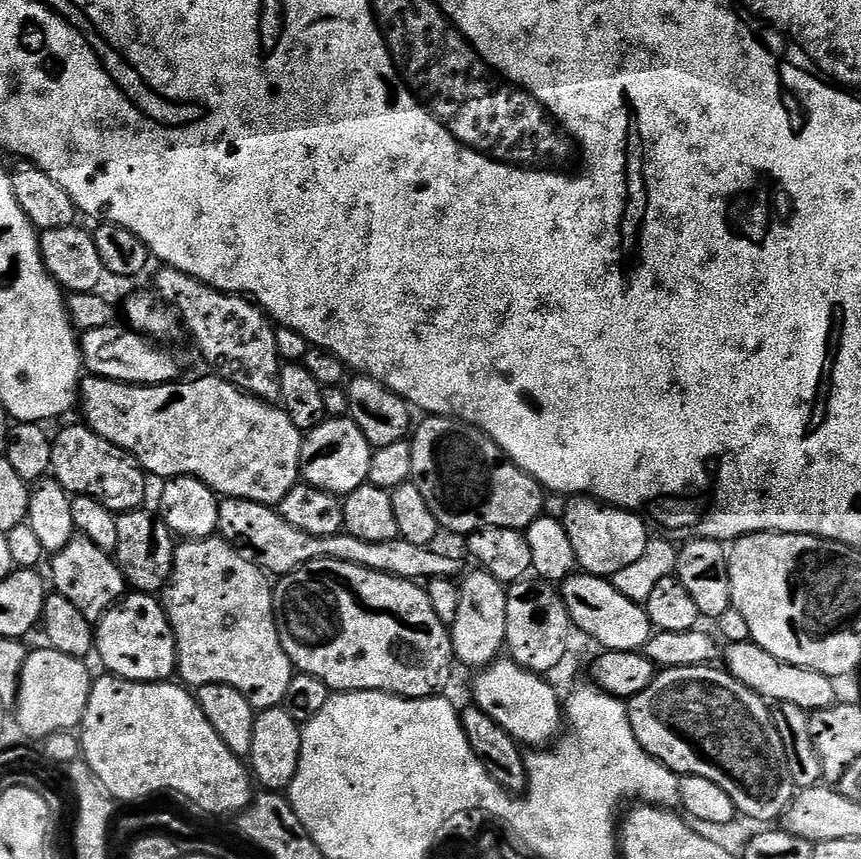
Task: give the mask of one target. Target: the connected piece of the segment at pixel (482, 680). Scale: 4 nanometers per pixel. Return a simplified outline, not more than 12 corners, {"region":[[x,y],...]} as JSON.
{"region":[[511,658],[475,673],[472,696],[521,745],[562,732],[562,700]]}

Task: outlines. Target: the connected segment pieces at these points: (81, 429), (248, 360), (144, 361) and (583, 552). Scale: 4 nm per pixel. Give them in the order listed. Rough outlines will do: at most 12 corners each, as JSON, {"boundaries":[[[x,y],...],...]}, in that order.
{"boundaries":[[[80,422],[51,443],[51,479],[117,514],[144,507],[146,473]],[[182,270],[155,295],[218,375],[279,401],[276,328],[255,300]],[[113,322],[79,333],[84,372],[123,384],[179,381],[180,360]],[[591,498],[563,521],[576,563],[611,578],[646,554],[649,525]]]}

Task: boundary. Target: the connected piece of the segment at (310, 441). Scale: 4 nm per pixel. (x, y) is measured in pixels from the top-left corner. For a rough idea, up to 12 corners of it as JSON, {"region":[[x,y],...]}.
{"region":[[351,417],[304,436],[303,483],[339,496],[367,483],[373,448]]}

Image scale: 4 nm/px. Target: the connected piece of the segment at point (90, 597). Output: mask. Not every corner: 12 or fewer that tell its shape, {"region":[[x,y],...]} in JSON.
{"region":[[73,536],[51,560],[51,587],[99,622],[126,585],[109,553]]}

